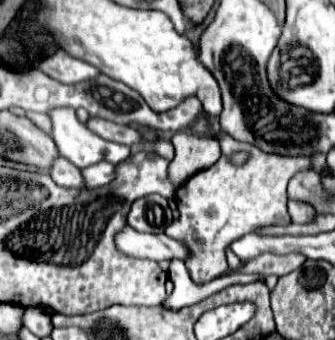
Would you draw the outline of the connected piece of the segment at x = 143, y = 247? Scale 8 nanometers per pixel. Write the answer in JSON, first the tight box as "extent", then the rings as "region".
{"extent":[115,226,189,262],"region":[[[125,226],[119,234],[115,234],[115,246],[123,254],[135,258],[147,258],[155,262],[163,262],[171,258],[185,260],[189,254],[181,242],[167,238],[165,234],[145,234],[145,232],[137,232],[131,226]]]}

